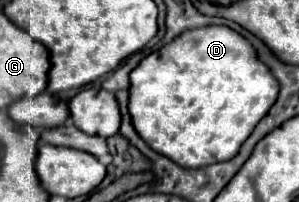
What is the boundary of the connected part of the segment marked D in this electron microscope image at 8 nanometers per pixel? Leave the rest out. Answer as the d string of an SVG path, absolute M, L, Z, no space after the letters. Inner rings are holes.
M202 26L186 30L170 44L148 54L130 72L130 116L140 138L158 154L184 168L202 168L230 160L238 154L242 142L254 126L266 116L278 98L280 84L264 62L258 60L254 46L228 26Z

